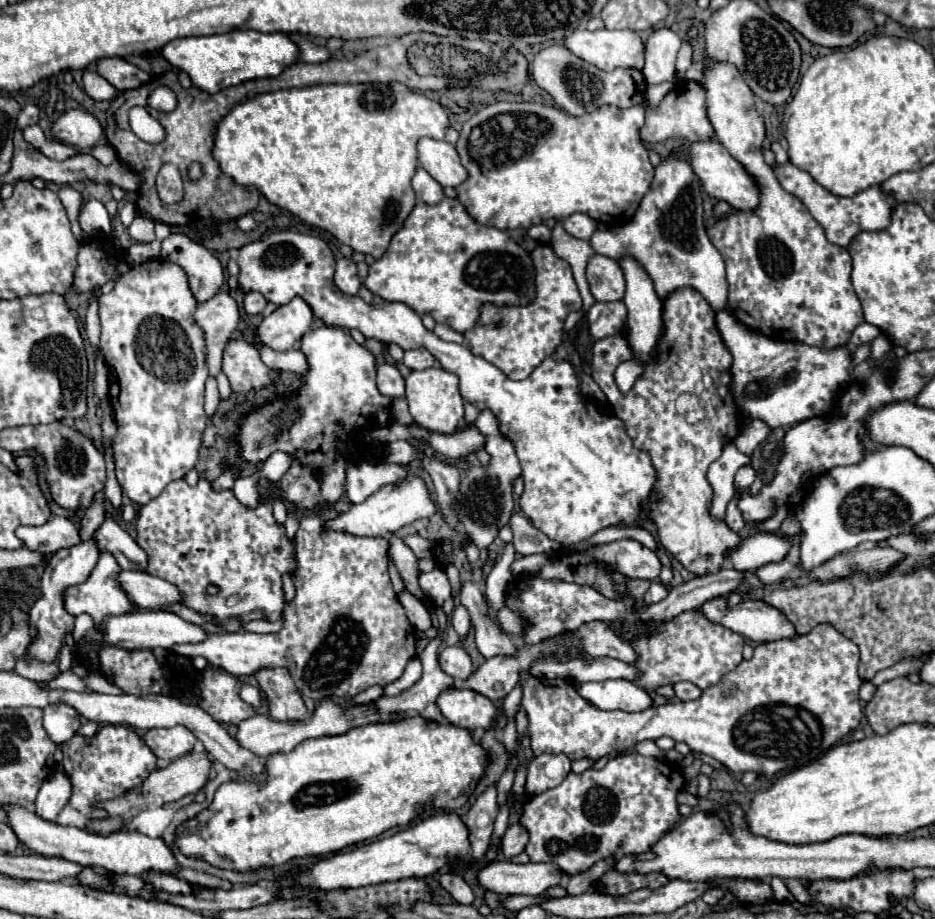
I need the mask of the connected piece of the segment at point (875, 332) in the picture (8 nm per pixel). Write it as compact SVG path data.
M863 323L863 325L859 325L859 327L853 331L849 345L857 347L857 345L863 345L863 343L871 343L871 341L877 339L879 335L881 335L881 329L879 329L879 327L875 327L875 325L871 325L871 323Z

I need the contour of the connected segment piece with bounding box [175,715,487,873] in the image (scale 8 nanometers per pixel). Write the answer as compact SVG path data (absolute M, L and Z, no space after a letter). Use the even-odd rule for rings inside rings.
M415 715L415 717L405 717L399 721L389 721L389 723L371 723L371 725L363 725L357 729L351 729L345 735L335 735L335 737L317 737L317 739L307 739L303 743L299 743L293 751L289 753L275 753L269 755L263 763L265 767L265 775L267 781L265 785L259 785L259 781L255 779L237 779L237 781L225 781L221 783L221 787L215 791L215 797L211 801L211 805L207 809L203 809L201 813L197 813L193 819L181 823L175 831L175 845L179 847L179 851L187 857L199 857L203 861L207 861L209 865L217 867L217 869L233 869L233 871L255 871L259 867L279 867L285 865L289 859L295 857L325 857L329 853L337 853L349 845L367 841L367 839L375 839L379 837L383 831L391 829L391 827L405 827L409 825L413 819L419 817L421 811L435 807L435 809L459 809L461 805L465 805L465 801L469 799L469 795L475 791L475 785L479 783L479 779L485 773L487 767L487 753L473 741L473 737L461 729L455 727L451 723L429 723L423 717ZM217 855L223 859L229 859L233 863L217 863Z

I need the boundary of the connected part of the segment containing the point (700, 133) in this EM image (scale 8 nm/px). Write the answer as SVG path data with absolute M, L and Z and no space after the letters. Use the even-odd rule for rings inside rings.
M681 81L671 89L663 103L655 107L645 107L645 123L639 133L643 143L659 143L667 139L685 139L685 141L711 141L715 131L705 115L705 89L695 81Z

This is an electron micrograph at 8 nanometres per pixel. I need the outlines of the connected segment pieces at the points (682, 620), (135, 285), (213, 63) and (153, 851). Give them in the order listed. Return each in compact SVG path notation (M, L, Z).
M685 611L671 621L659 623L657 631L659 633L641 635L631 641L639 653L639 661L635 665L645 671L645 679L637 679L637 685L645 691L653 691L659 685L673 685L679 681L691 681L699 689L707 689L719 683L721 677L733 671L743 659L743 637L723 625L711 623L699 611Z
M167 259L133 265L115 283L111 293L99 297L101 351L111 373L109 401L117 423L117 435L113 439L117 479L133 503L149 503L171 481L183 479L197 463L201 435L207 425L203 397L209 373L205 363L205 337L193 321L195 307L197 301L189 291L185 271Z
M229 31L221 35L209 35L209 37L183 37L175 39L169 45L165 45L159 55L163 55L171 65L187 71L191 75L191 81L195 87L207 91L207 93L217 93L225 87L249 81L249 79L263 79L263 77L277 77L285 67L297 63L299 59L299 47L287 33L259 33L259 31Z
M5 805L5 811L9 815L9 827L17 831L17 837L21 843L25 843L29 849L45 855L45 857L63 857L69 861L75 861L79 865L91 865L99 867L111 873L127 873L127 875L143 875L147 871L177 871L179 865L171 853L171 849L163 843L163 839L151 839L141 833L127 833L127 831L117 831L107 837L103 835L93 835L87 829L79 827L63 827L51 821L41 819L39 815L23 809L23 807L13 807Z

